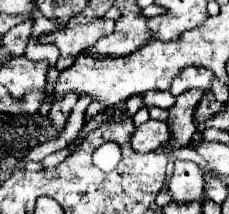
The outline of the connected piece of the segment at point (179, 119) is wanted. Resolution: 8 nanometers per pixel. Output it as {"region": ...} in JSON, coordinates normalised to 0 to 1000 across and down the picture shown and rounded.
{"region":[[[830,416],[777,444],[769,481],[742,500],[742,547],[725,565],[742,603],[742,650],[707,678],[716,696],[786,696],[812,687],[812,668],[838,650],[856,621],[856,575],[847,575],[847,500],[882,463],[882,425]]]}

